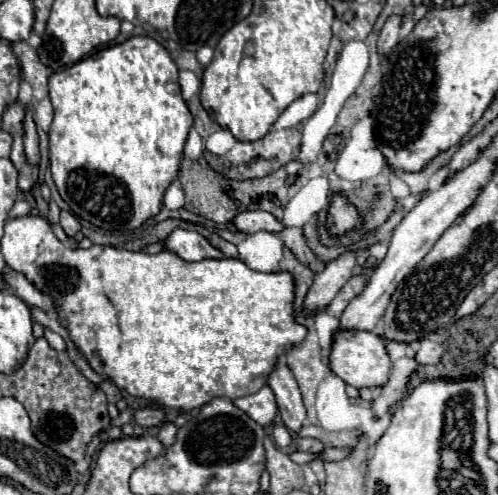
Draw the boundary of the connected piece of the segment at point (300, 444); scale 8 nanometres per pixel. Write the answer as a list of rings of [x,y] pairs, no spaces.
[[[298,438],[296,448],[302,450],[302,452],[320,452],[320,450],[324,450],[324,446],[314,438]]]

